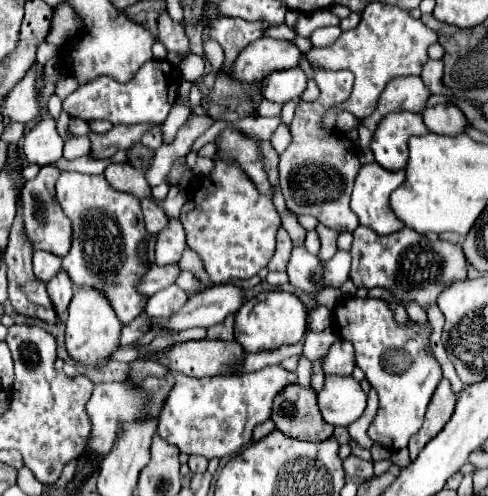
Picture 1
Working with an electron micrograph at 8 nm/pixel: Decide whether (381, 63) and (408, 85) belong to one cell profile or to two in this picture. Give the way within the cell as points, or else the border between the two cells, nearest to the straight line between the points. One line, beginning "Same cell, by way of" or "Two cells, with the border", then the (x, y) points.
Two cells, with the border (360, 119), (368, 118), (377, 109), (379, 98), (391, 80), (401, 76), (420, 76)

